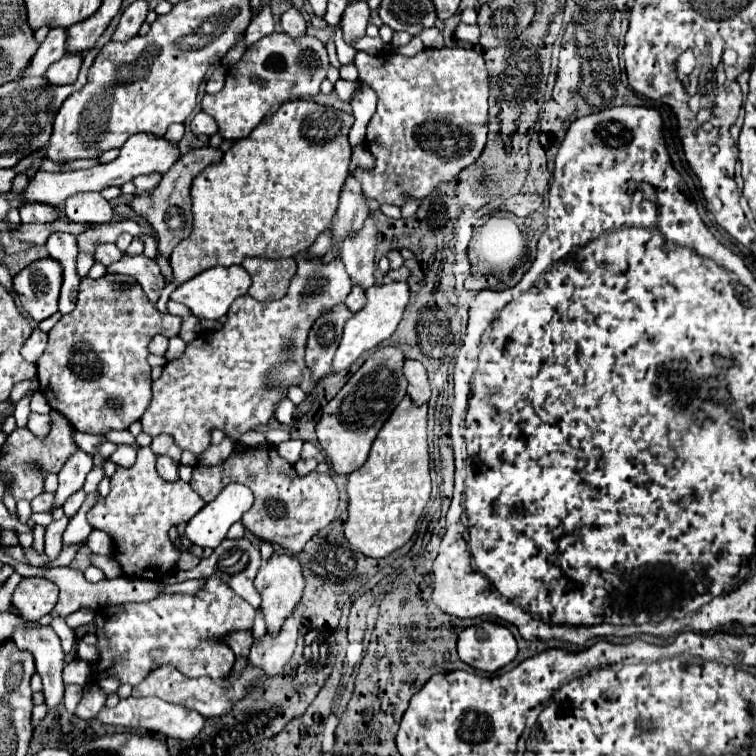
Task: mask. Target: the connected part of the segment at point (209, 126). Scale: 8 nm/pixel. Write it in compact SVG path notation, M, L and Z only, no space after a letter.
M200 111L194 115L190 127L192 127L194 135L214 135L216 133L216 119L210 119L208 113Z

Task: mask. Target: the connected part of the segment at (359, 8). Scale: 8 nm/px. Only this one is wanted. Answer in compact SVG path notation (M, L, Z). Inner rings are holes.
M358 1L346 7L340 27L342 27L342 37L348 45L352 45L356 39L366 35L366 27L370 23L370 9L366 1Z

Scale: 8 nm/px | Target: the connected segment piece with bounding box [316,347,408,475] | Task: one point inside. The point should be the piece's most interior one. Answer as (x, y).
(348, 424)

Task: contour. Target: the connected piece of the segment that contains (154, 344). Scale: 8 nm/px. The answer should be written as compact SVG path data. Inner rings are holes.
M154 335L152 341L150 341L150 345L148 345L148 349L150 349L150 353L154 353L154 355L164 355L166 349L168 349L168 337Z

